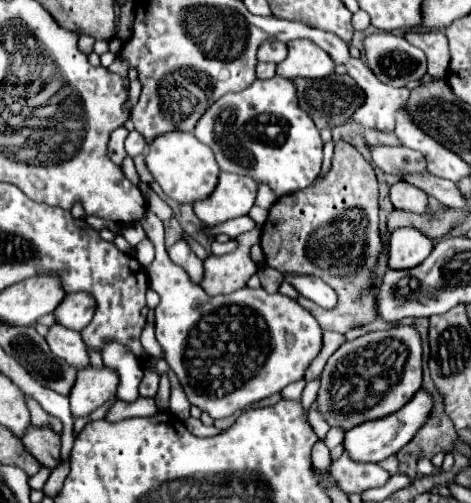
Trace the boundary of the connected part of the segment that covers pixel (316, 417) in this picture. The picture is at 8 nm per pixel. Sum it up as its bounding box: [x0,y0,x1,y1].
[308,402,328,440]

